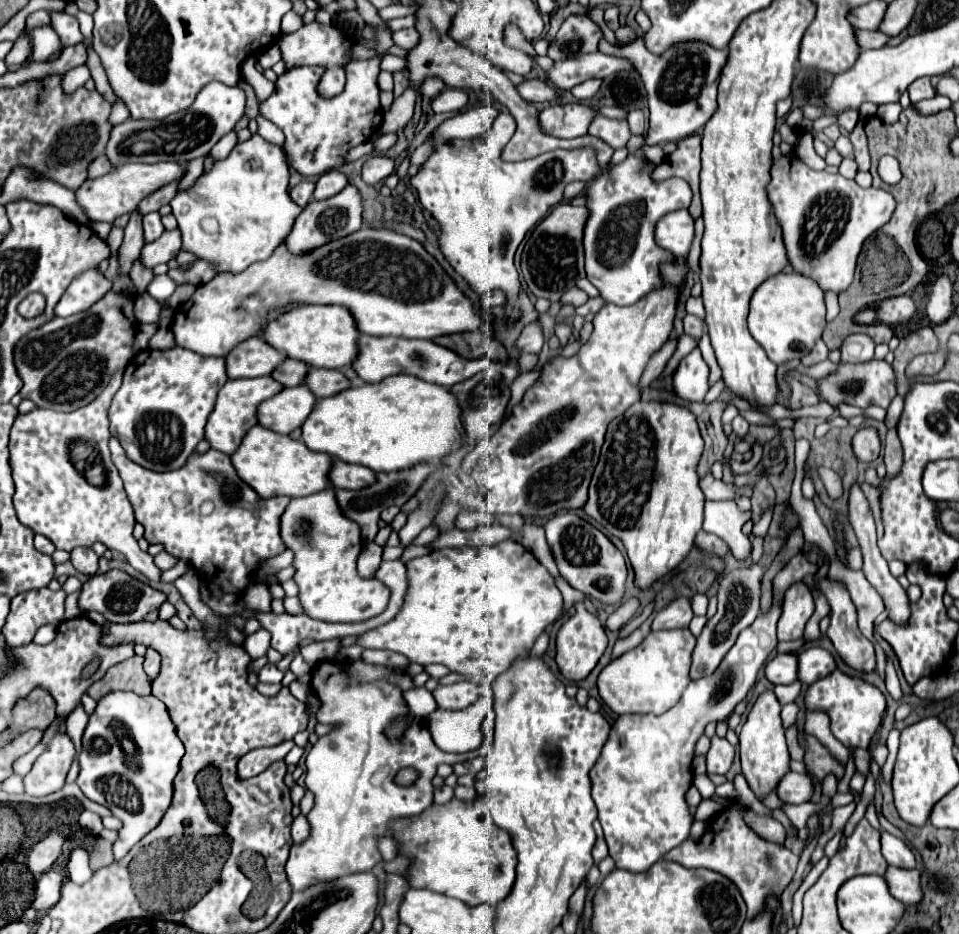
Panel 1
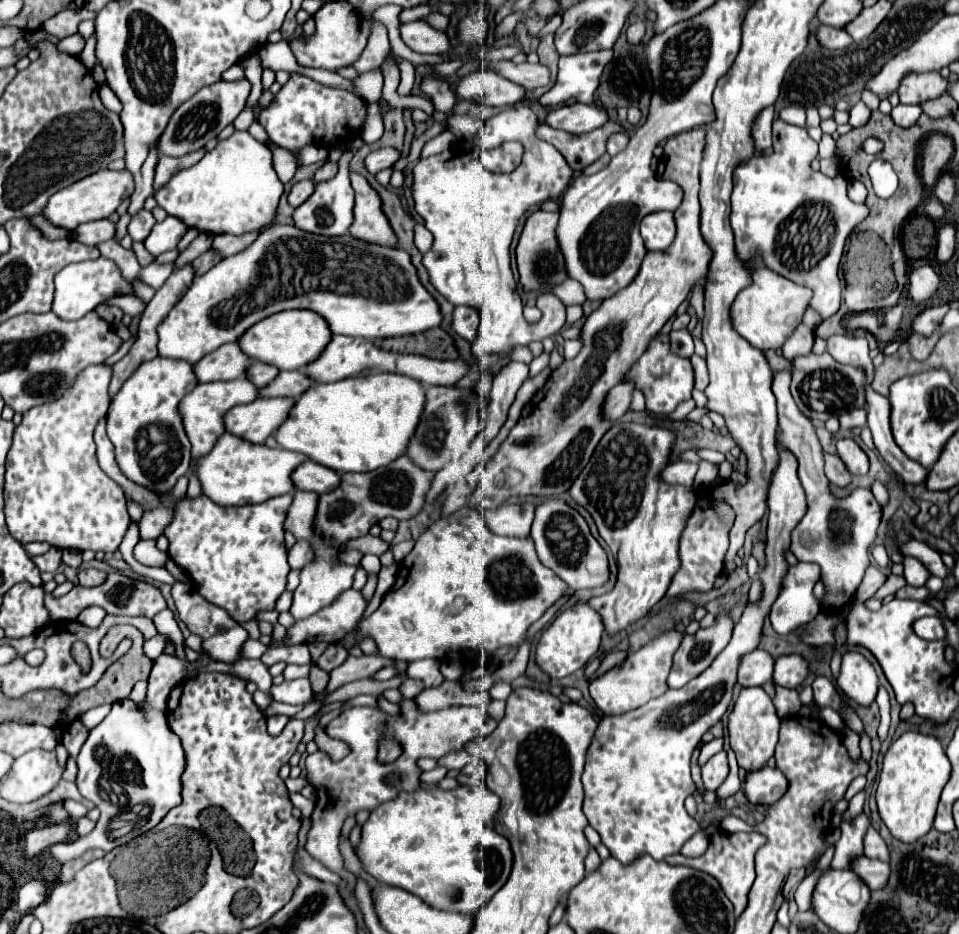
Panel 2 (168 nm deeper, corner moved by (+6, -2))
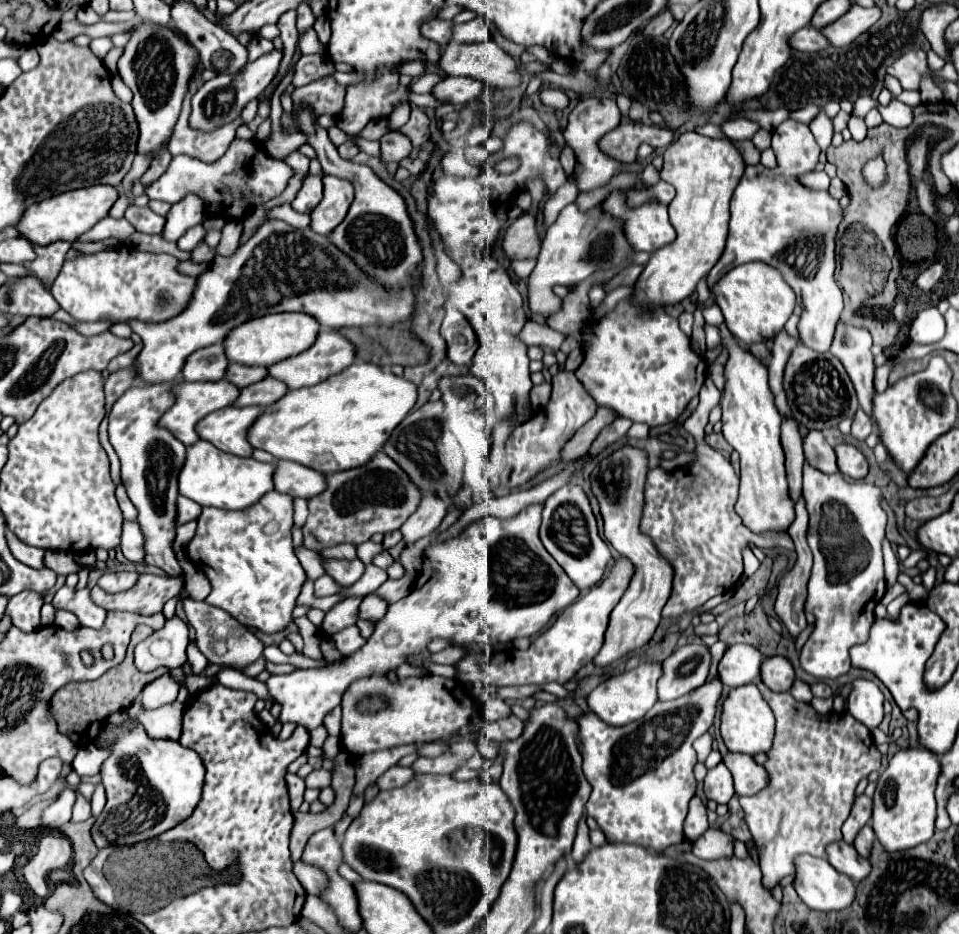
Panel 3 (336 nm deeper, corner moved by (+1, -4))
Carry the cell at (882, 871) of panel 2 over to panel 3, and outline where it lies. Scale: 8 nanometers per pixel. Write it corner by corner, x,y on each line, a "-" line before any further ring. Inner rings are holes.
835,841
827,845
827,861
843,875
847,875
851,881
861,881
869,875
871,863
869,859
861,857
853,845
845,841

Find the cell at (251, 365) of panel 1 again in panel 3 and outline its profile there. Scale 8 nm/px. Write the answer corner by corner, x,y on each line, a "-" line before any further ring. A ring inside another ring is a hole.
219,343
211,347
203,347
199,351
193,351
187,357
187,363
183,365
183,379
185,381
219,381
225,377
229,359
223,353
223,347

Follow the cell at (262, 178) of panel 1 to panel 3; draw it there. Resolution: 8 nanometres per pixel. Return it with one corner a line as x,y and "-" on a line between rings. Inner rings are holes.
235,139
229,151
223,155
223,159
219,159
219,163
201,163
199,159
193,159
189,155
173,157
167,171
149,187
145,187
145,193
149,195
149,199
167,201
167,203
177,203
187,193
197,193
205,199
209,215
241,219
255,205
281,195
293,173
295,171
285,161
271,159
255,139
251,141

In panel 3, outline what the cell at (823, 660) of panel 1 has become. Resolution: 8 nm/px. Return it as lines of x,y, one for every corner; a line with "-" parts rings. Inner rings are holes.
765,657
763,659
763,667
759,673
759,679
775,693
783,693
789,691
795,679
795,671
791,667
791,663
783,657

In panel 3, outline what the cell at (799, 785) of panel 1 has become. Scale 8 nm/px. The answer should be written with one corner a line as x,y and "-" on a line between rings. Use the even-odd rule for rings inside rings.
743,753
723,755
723,763
733,775
735,795
755,795
767,785
767,771
753,761
753,757

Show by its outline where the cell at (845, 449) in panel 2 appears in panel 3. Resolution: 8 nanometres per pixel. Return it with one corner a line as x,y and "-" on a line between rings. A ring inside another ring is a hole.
841,443
835,447
835,455
837,455
837,467
841,475
851,479
865,479
869,465
859,449
855,449
853,445

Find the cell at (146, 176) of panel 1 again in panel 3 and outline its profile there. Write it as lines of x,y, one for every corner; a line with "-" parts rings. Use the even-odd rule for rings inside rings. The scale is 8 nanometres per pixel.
93,185
93,187
83,187
75,191
67,191
61,195
55,195
51,199
43,199
39,203
33,203
27,207
27,211
21,215
19,223
15,223
15,229
19,237
25,237
27,241
35,245
51,245
57,239
59,241
69,241
73,243
83,235
83,231
89,231
99,219
103,219
111,205
117,201
119,193
115,187
109,185

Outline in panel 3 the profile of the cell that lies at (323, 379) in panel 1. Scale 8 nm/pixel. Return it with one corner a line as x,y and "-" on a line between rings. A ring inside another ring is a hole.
273,377
261,379
259,383
247,385
239,391
237,401
233,403
235,407
247,407
247,405
257,405
257,407
267,407
269,403
275,403
275,399
279,399
281,395
285,395
287,387
285,383
279,383

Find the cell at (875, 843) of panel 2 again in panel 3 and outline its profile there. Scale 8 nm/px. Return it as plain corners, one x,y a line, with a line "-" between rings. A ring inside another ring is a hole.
865,825
865,827
859,831
859,835
855,837
855,841
853,841
853,847
859,851
859,855
863,855
863,857
869,857
869,851
871,851
873,839
875,839
875,833
873,833
873,829
871,829
869,825

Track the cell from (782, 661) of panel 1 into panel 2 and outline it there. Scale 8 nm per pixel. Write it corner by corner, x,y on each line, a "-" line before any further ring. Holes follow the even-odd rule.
756,649
742,657
742,663
738,667
738,683
742,687
764,685
766,681
772,681
772,677
774,677
774,657
770,657
770,653

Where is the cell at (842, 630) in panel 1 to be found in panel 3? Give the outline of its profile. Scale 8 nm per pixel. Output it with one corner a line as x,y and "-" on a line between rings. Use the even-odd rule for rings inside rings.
857,679
847,699
847,711
865,727
875,729
883,721
883,693
869,679

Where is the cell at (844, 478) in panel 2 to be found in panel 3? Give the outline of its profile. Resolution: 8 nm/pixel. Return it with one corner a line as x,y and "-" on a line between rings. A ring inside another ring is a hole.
807,431
807,435
803,437
803,453
805,453
805,461
823,471
823,473
837,473
837,461
835,461
835,451
833,447
825,441
821,431

